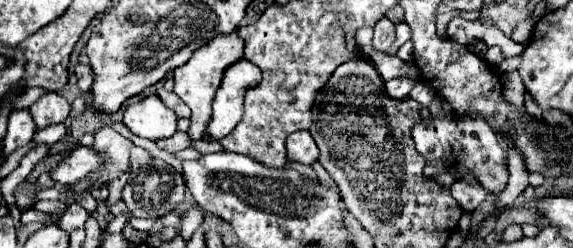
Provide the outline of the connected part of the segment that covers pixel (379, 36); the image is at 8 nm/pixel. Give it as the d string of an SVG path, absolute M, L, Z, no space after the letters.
M388 18L378 20L374 26L374 40L372 40L374 48L388 52L390 46L394 44L394 40L396 40L396 24L390 22Z

